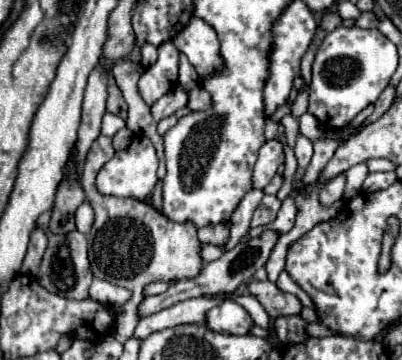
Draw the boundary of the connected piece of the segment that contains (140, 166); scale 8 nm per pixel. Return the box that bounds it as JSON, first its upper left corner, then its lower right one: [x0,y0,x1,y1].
[96,135,158,199]

